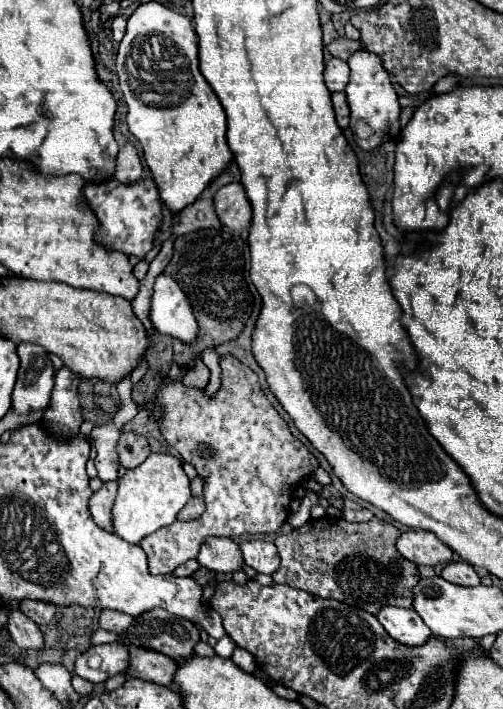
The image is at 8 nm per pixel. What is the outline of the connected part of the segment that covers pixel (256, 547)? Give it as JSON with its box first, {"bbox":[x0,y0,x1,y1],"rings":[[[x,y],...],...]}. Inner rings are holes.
{"bbox":[239,539,279,575],"rings":[[[251,539],[239,543],[243,551],[243,559],[249,567],[253,567],[257,573],[273,575],[279,569],[279,553],[273,543],[267,543],[263,539]]]}

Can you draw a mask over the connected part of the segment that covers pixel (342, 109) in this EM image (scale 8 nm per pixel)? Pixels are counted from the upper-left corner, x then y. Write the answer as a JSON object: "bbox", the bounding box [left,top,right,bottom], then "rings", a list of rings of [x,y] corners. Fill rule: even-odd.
{"bbox":[333,93,349,129],"rings":[[[333,93],[333,107],[335,107],[335,115],[337,115],[337,123],[341,129],[349,127],[349,105],[345,99],[345,93]]]}

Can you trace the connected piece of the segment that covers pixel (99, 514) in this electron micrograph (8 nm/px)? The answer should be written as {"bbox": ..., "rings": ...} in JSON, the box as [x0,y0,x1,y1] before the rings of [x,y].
{"bbox":[89,481,117,533],"rings":[[[109,481],[109,483],[103,483],[103,487],[99,491],[93,493],[91,501],[89,501],[89,509],[91,509],[91,515],[93,515],[93,521],[113,533],[113,517],[111,517],[111,507],[113,507],[113,501],[115,501],[115,495],[117,495],[117,481]]]}

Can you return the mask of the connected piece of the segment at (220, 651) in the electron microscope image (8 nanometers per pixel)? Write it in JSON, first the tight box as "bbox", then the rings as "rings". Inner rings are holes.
{"bbox":[214,635,235,658],"rings":[[[225,635],[225,637],[218,640],[214,649],[217,655],[223,658],[230,658],[235,647],[235,642],[228,635]]]}

